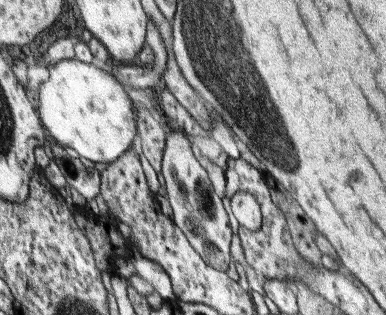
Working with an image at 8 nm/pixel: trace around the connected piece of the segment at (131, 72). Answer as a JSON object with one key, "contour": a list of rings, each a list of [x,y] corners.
{"contour":[[[148,22],[146,28],[146,44],[150,46],[150,50],[154,52],[154,66],[152,68],[138,68],[138,66],[126,66],[116,62],[114,68],[110,70],[110,74],[128,90],[146,90],[152,88],[154,84],[158,84],[158,78],[164,74],[166,70],[166,62],[168,62],[168,52],[164,46],[164,40],[158,32],[158,28],[154,26],[154,22]]]}

